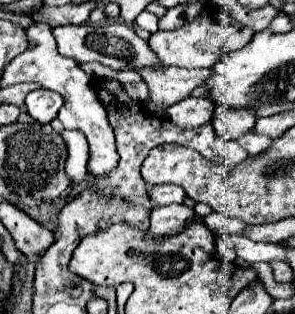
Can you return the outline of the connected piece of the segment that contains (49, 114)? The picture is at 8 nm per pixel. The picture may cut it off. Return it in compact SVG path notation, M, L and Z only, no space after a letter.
M45 88L29 92L25 98L29 116L35 118L39 124L49 124L57 116L61 104L63 104L63 98L57 92L51 92Z

